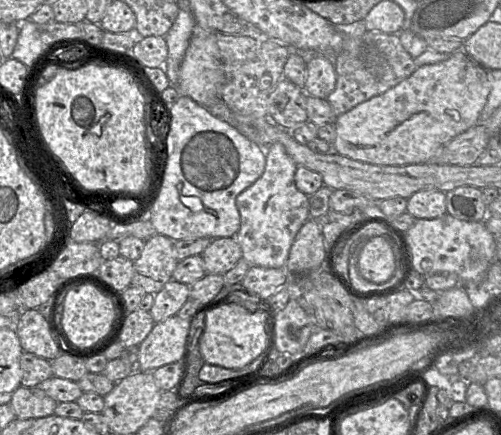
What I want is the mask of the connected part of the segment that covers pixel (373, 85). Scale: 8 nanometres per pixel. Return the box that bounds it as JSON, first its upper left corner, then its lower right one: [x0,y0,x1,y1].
[327,26,416,117]

